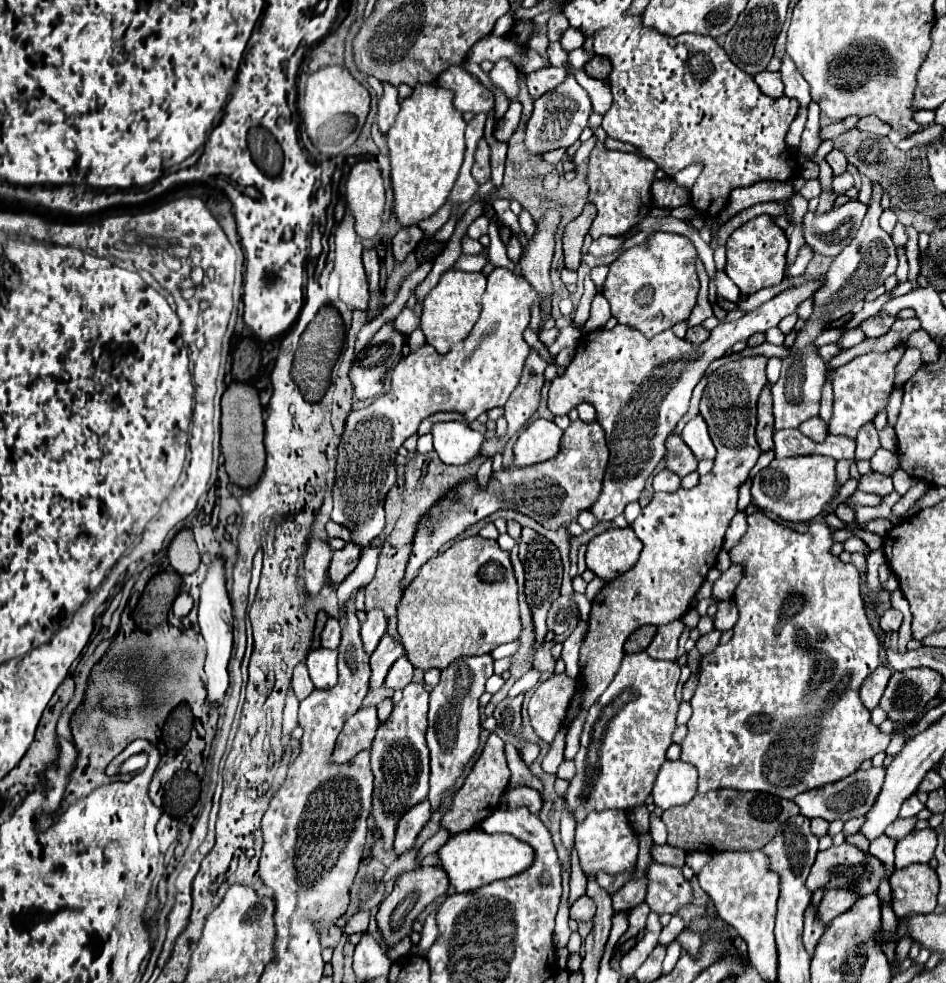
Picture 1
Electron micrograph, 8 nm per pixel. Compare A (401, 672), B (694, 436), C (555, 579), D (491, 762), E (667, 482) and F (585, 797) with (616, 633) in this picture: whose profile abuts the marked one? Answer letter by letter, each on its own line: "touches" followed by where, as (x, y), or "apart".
A: apart
B: touches (709, 435)
C: apart
D: apart
E: touches (668, 491)
F: touches (593, 702)

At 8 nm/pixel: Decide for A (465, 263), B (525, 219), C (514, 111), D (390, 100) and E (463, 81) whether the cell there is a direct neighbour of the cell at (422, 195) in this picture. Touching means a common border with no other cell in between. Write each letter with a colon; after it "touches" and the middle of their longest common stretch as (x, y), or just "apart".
A: apart
B: apart
C: apart
D: touches (395, 119)
E: touches (452, 97)

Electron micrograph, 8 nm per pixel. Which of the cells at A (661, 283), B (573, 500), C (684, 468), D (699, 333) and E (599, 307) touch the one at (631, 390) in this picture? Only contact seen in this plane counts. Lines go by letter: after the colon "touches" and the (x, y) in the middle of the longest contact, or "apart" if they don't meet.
A: touches (642, 331)
B: touches (606, 465)
C: touches (665, 442)
D: touches (698, 343)
E: touches (594, 329)

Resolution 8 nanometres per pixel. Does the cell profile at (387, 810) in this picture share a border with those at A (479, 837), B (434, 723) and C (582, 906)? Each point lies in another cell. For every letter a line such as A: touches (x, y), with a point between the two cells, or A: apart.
A: apart
B: touches (427, 744)
C: apart

